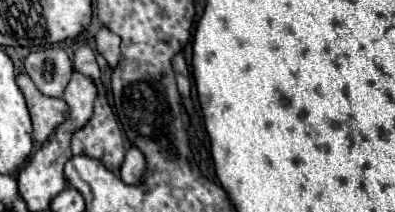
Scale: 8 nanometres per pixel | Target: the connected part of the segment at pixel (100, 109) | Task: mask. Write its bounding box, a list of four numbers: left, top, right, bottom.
[72,97,124,171]

